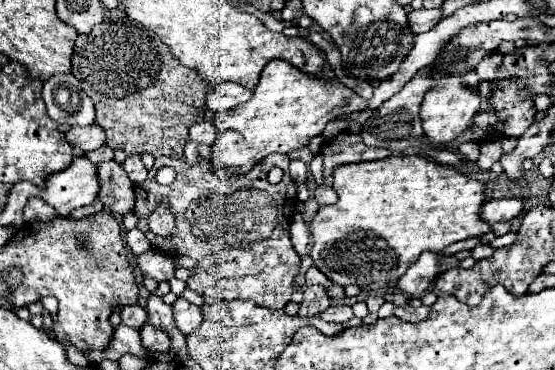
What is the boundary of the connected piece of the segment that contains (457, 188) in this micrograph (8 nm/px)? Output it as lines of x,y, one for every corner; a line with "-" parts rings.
401,155
401,157
387,157
387,159
379,159
379,161
361,161
361,163
347,163
347,165
339,165
333,171
333,189
339,195
339,201
333,205
323,205
319,207
319,211
315,213
315,217
311,219
309,227
311,227
311,237
313,237
313,247
311,247
311,259
315,263
315,267
319,271
323,271
333,283
337,285
359,285
365,291
377,291
383,287
393,287
401,275
419,259
419,255
423,251
443,251
445,247
449,247
451,243
463,241
467,237
481,237
487,231
491,231
491,227
487,223
483,223
479,219
479,207
483,205
485,197
483,197
483,185
477,179
471,179
467,175
463,175
461,171
447,167
447,165
439,165
435,161
429,161
422,155

